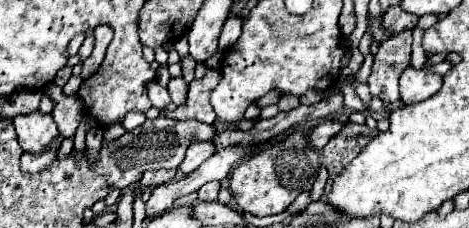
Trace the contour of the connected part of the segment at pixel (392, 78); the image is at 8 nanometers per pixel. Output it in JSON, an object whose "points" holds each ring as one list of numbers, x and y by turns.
{"points":[[404,30,394,36,394,40,386,40,378,48,374,56,372,74,368,80,372,96,378,96,386,106,400,106,398,78,404,68,410,64,410,46,412,46,412,30]]}

